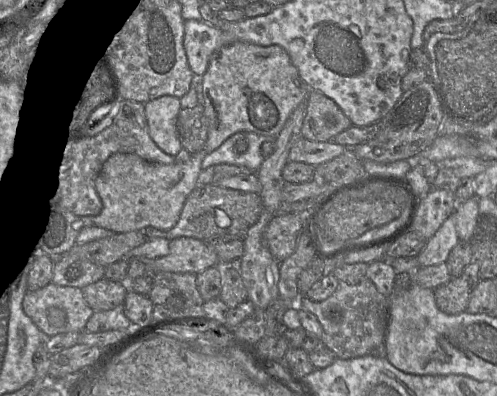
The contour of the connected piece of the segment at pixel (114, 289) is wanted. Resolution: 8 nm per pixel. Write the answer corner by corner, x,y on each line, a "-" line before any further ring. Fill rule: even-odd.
102,278
81,290
85,302
93,311
105,311
123,304
128,285

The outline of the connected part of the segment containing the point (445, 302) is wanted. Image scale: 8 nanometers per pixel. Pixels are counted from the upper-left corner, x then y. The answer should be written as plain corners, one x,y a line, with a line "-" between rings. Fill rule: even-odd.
462,276
451,278
446,284
434,290
437,307
450,315
464,312
472,288

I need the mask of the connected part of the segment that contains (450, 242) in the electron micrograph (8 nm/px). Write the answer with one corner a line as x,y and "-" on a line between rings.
453,212
436,233
426,241
424,248
416,256
420,267
445,263
450,251
459,240

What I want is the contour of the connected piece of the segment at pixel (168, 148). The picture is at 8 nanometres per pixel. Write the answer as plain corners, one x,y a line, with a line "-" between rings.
160,96
146,102
144,108
150,137
163,152
175,156
182,149
177,132
180,98

